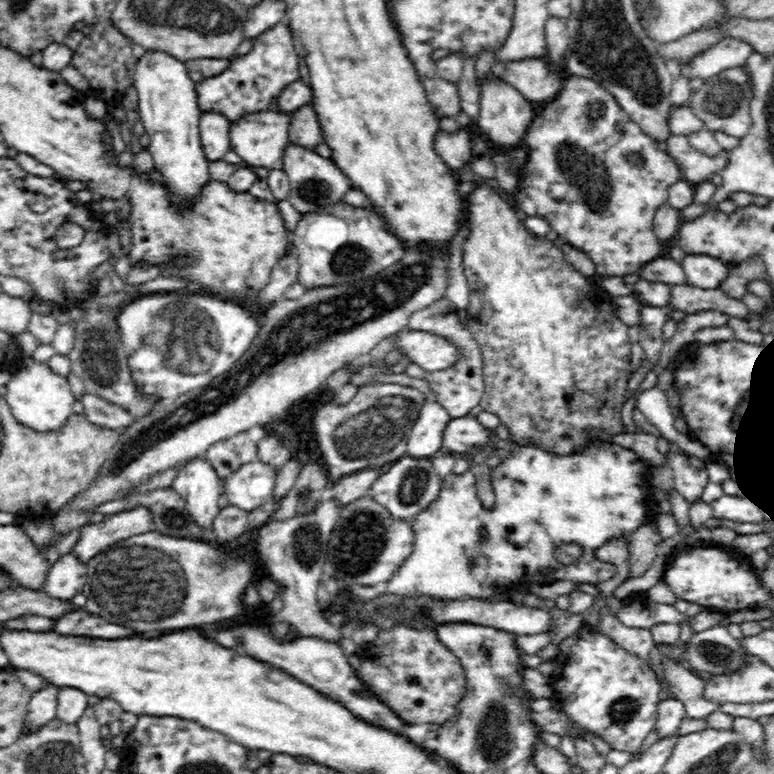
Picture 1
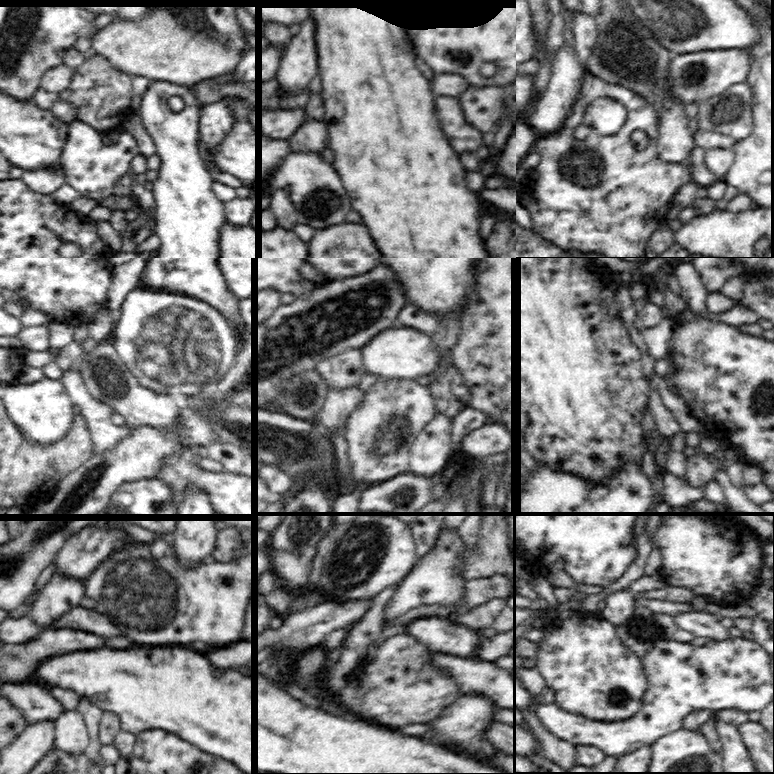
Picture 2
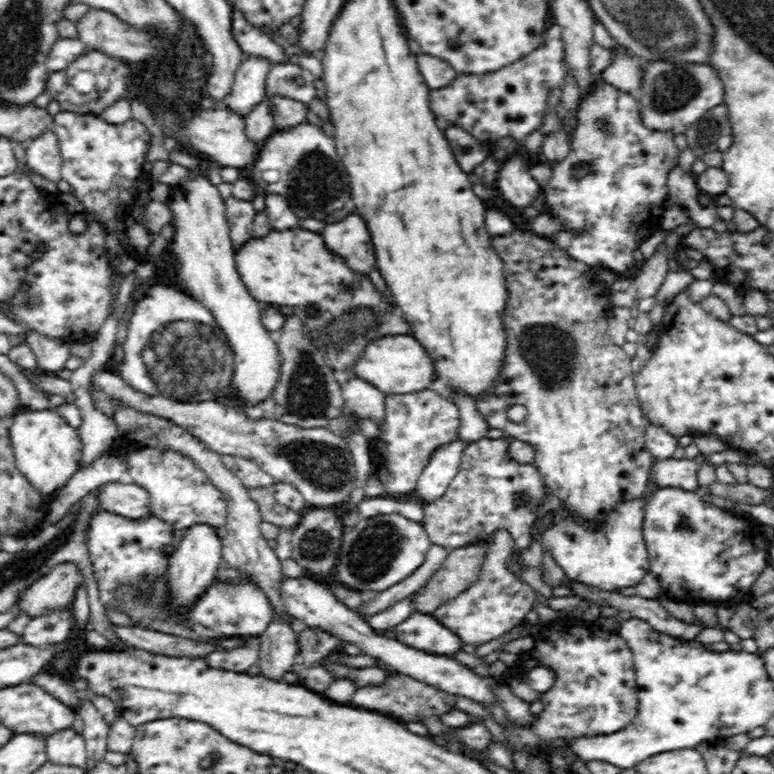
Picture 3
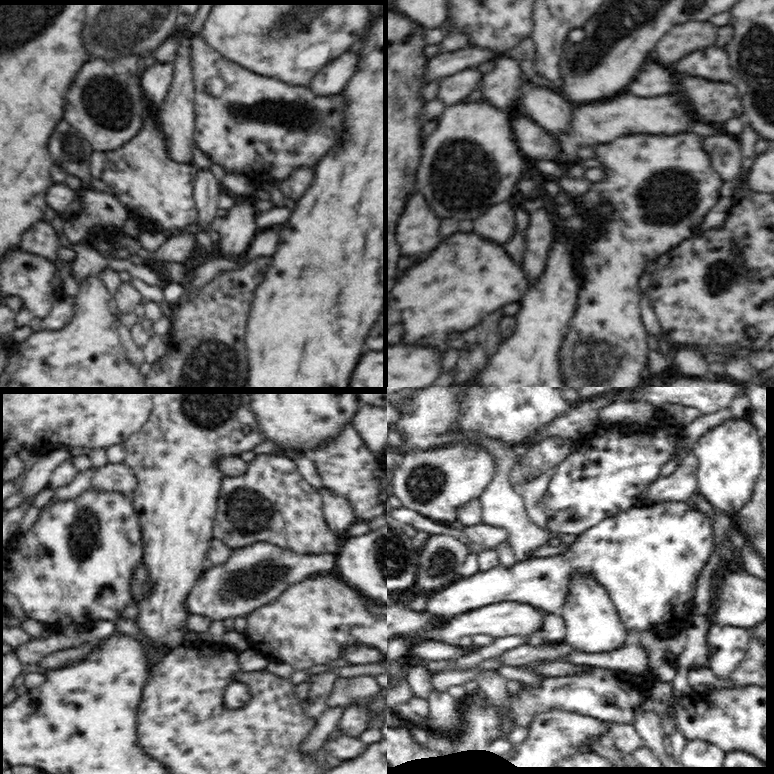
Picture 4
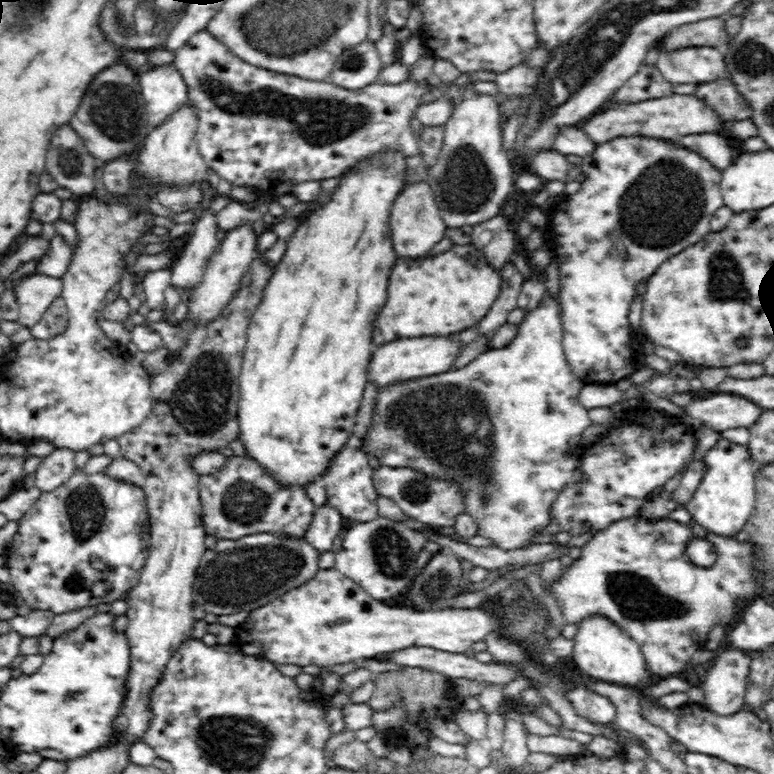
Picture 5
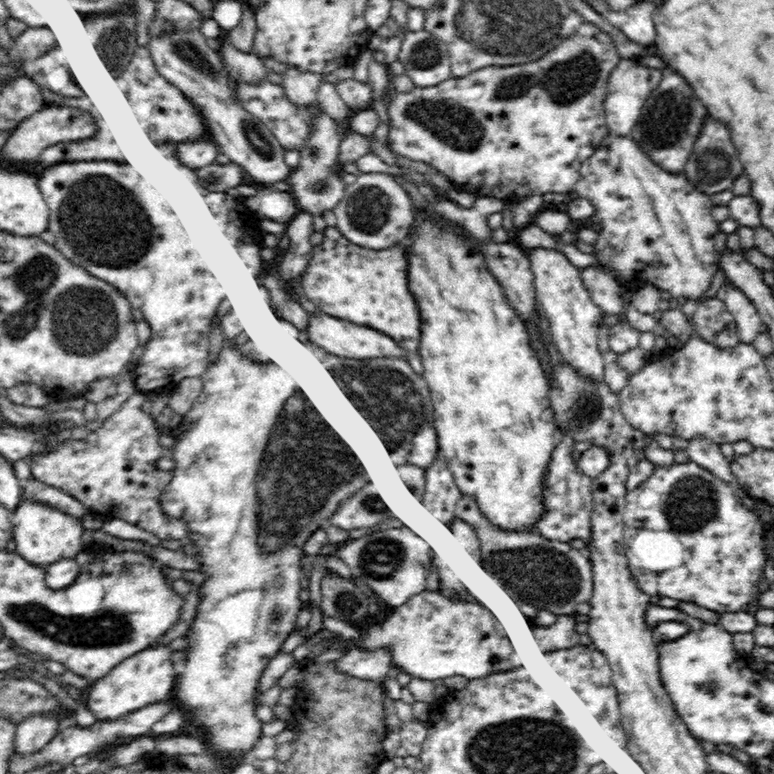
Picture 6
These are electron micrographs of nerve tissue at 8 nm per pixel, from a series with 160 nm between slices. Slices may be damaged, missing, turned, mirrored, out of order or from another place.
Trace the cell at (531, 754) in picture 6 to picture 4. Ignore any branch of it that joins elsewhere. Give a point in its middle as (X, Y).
(239, 766)

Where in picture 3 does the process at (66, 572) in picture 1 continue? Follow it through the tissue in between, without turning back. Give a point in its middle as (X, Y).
(47, 630)

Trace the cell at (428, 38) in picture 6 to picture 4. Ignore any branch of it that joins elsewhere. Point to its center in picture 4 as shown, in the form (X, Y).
(332, 80)

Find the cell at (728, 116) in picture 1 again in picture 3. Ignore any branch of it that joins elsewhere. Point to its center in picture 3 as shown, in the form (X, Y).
(712, 132)

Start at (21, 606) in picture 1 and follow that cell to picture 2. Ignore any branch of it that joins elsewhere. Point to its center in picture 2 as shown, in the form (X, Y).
(95, 623)

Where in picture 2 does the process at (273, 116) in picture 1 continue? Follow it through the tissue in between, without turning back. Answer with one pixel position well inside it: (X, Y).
(243, 155)

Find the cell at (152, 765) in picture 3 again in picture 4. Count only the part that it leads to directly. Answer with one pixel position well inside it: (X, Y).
(554, 735)

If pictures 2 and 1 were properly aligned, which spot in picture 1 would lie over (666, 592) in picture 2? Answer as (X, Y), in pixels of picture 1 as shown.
(667, 601)

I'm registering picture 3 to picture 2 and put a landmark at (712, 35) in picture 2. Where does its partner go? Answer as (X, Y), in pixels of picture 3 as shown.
(701, 42)

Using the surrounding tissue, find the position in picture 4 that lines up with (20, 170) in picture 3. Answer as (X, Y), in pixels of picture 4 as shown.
(758, 173)

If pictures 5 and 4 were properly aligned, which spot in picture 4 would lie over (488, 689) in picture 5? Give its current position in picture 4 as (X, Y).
(479, 683)

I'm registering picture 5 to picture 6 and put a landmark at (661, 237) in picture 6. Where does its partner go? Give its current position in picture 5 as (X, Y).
(119, 243)

